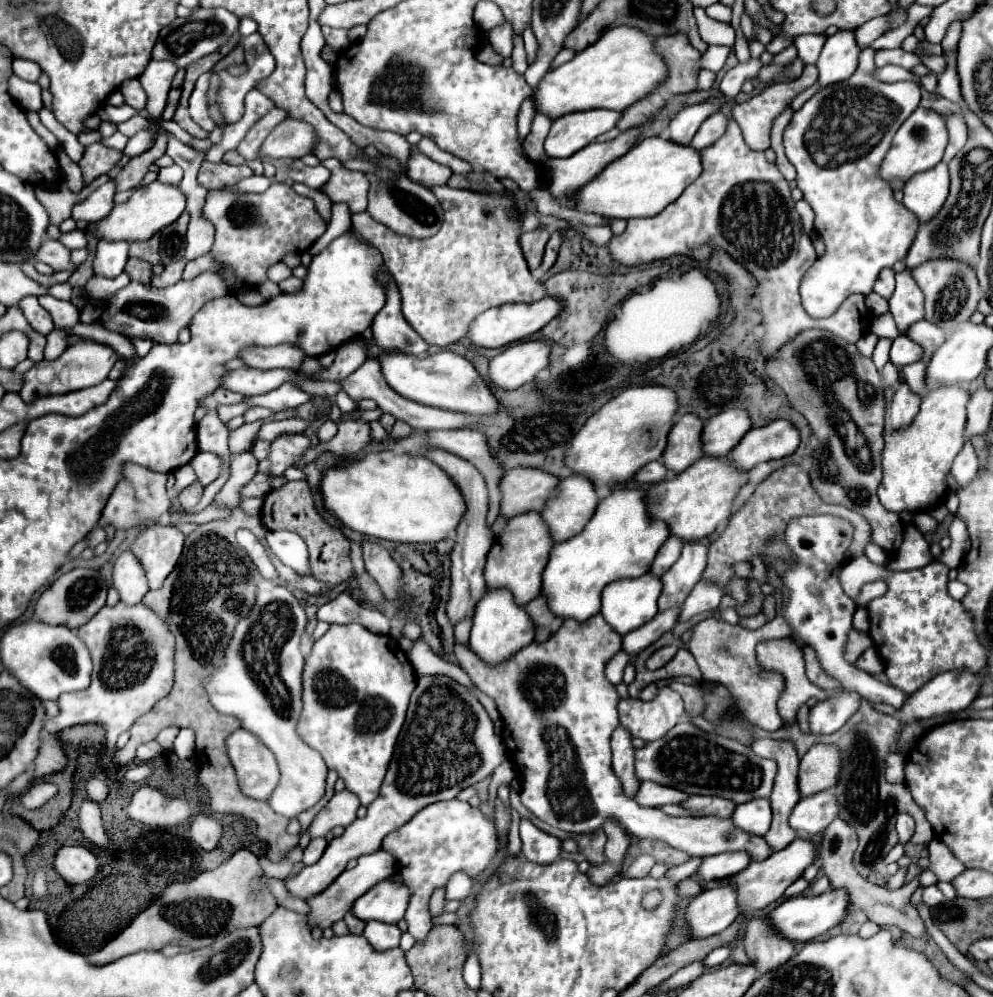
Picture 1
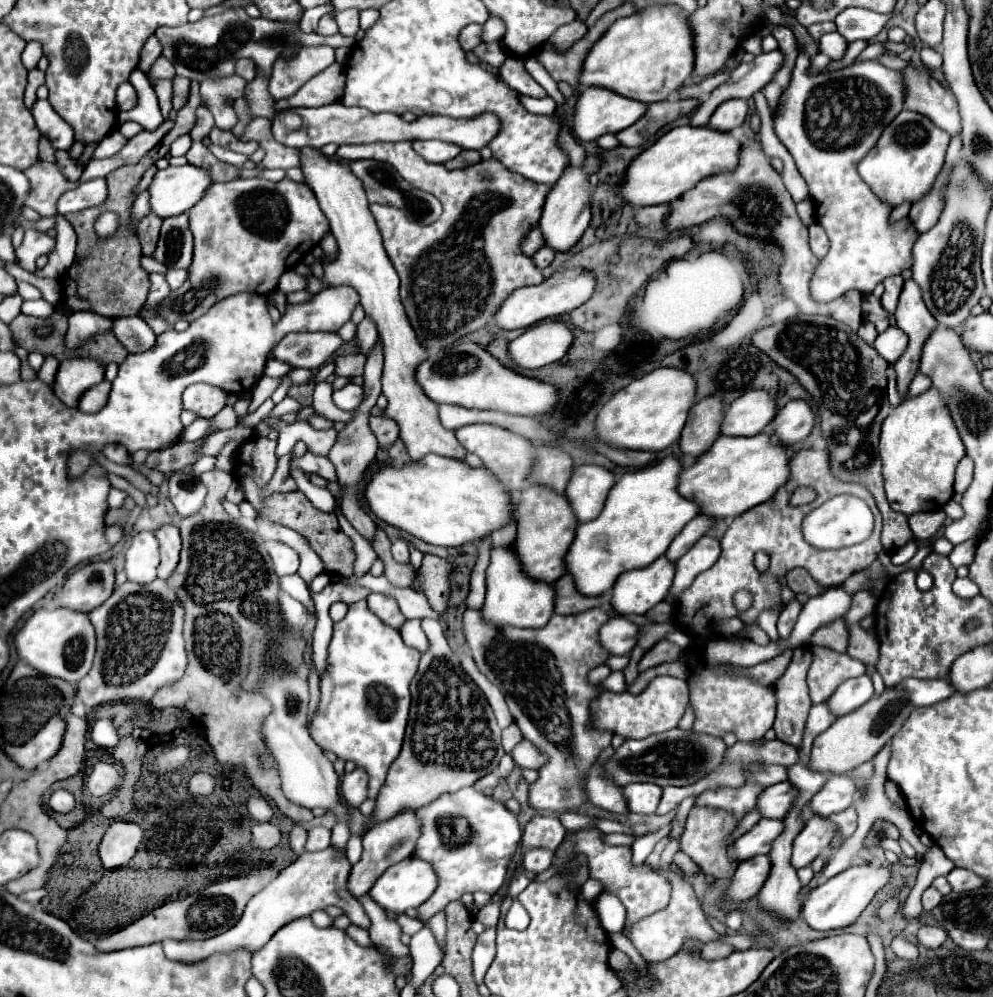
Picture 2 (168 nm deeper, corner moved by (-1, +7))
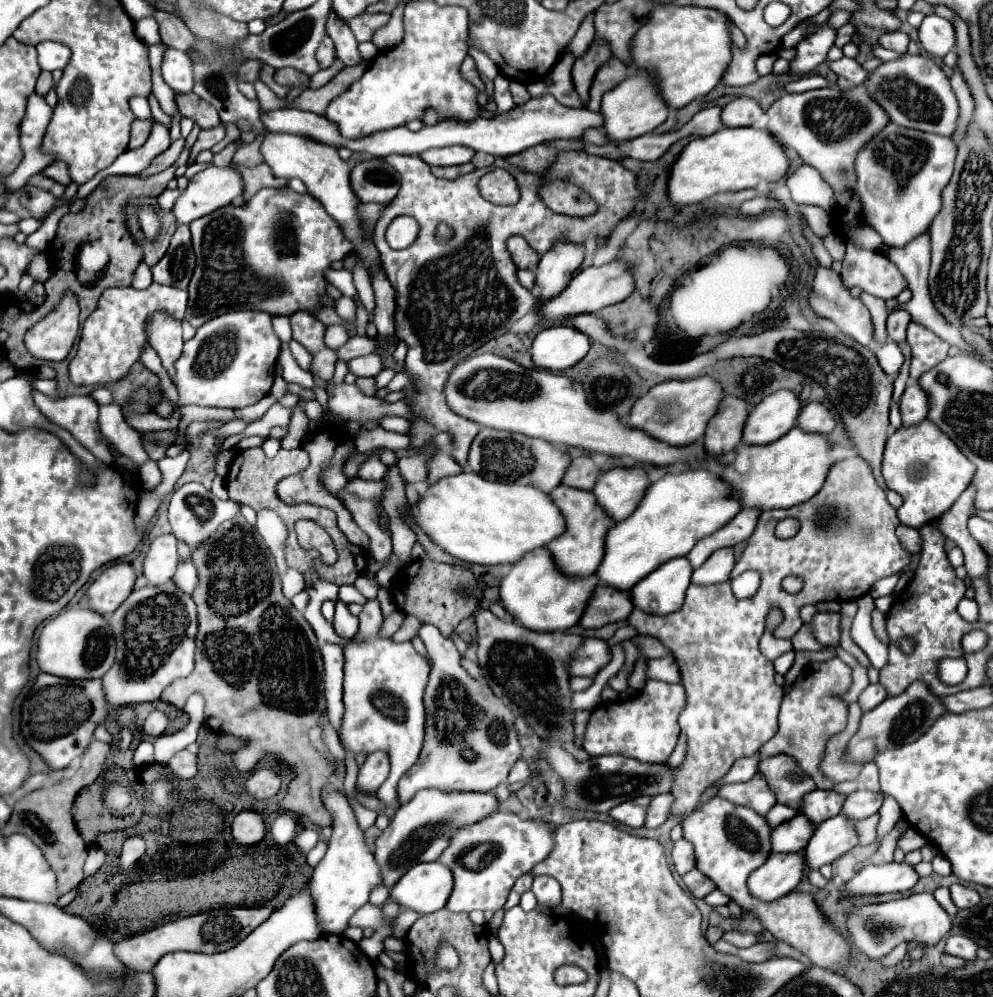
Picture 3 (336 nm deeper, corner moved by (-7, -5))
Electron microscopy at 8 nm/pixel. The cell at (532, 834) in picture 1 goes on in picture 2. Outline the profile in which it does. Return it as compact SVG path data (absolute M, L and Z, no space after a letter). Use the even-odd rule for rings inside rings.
M528 848L524 854L524 868L532 872L544 872L552 864L554 852L550 848Z

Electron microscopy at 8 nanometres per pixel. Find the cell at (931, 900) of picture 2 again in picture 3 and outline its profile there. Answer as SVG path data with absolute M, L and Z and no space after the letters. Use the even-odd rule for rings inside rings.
M928 892L910 894L898 900L882 904L862 904L856 906L848 916L848 932L856 948L870 960L880 960L892 952L900 942L916 942L918 946L936 946L952 928L952 918L936 904L934 896Z

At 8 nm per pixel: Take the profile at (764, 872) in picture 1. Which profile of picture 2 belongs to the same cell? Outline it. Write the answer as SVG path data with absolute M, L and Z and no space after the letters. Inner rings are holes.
M810 818L804 826L804 830L794 840L794 852L792 852L792 864L796 870L808 866L824 846L830 844L832 836L836 832L836 824L828 818Z

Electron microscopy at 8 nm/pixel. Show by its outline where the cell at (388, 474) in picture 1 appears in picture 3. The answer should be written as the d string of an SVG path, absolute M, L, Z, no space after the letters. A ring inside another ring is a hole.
M462 472L458 476L448 476L438 480L428 488L428 494L410 510L410 516L416 520L420 528L448 554L458 560L474 562L474 564L516 564L524 552L544 548L550 540L562 536L566 532L566 520L560 508L550 500L546 492L538 492L534 486L520 484L502 484L488 482L474 472Z

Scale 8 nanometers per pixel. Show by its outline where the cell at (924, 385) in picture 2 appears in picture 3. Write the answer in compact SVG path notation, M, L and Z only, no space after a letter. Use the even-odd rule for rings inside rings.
M912 384L904 390L900 398L900 414L902 414L902 426L916 426L926 418L928 398L918 384Z

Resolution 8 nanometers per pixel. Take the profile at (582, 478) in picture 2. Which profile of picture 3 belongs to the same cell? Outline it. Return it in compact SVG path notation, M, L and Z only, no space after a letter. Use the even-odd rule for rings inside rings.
M616 466L610 468L600 476L600 480L594 486L594 496L598 504L616 520L628 518L640 500L644 498L644 492L650 486L650 478L644 468L624 468Z

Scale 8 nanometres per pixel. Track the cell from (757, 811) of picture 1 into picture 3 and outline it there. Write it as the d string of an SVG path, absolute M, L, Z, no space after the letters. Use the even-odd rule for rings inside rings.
M814 790L804 796L800 814L806 814L814 824L820 824L836 814L840 814L846 796L834 790Z

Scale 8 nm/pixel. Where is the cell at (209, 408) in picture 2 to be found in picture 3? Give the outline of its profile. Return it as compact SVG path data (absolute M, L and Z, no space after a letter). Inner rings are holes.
M174 410L168 418L158 416L156 412L148 412L148 414L124 414L124 420L138 432L156 432L156 430L170 430L170 428L178 428L180 424L180 412Z

